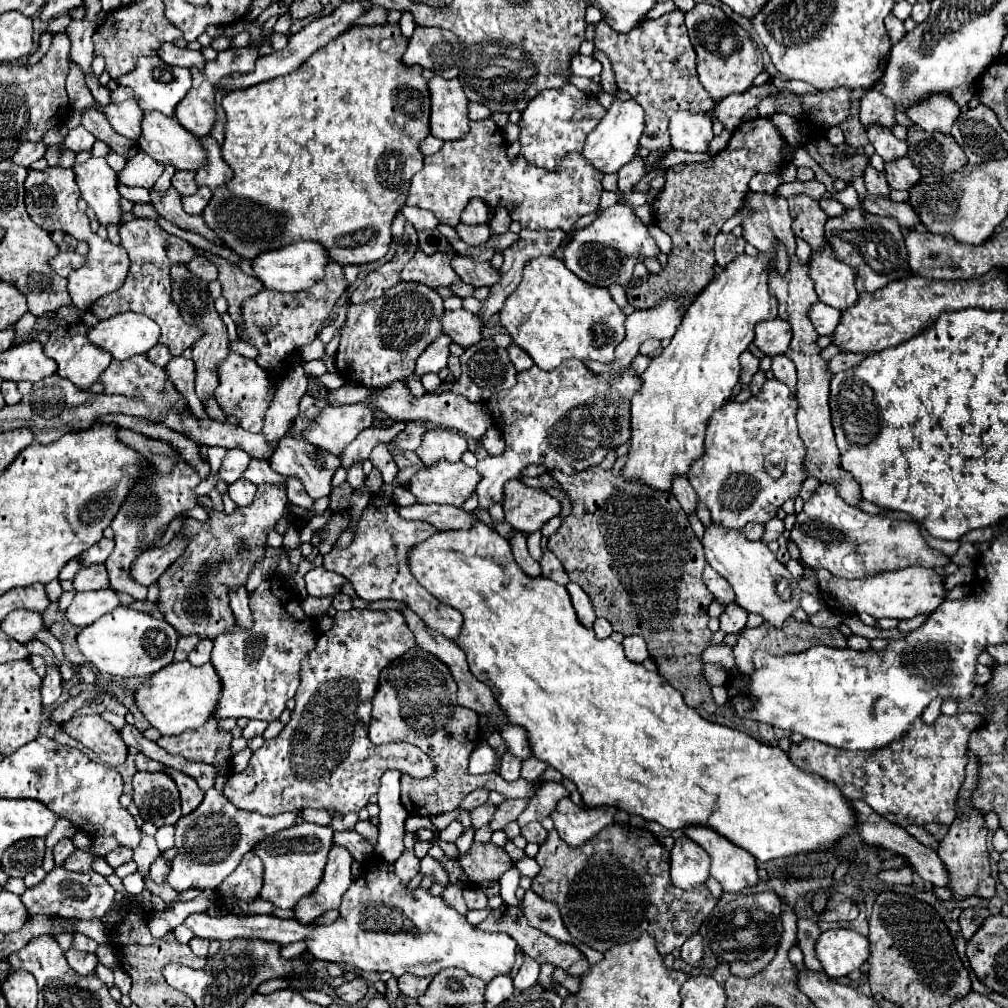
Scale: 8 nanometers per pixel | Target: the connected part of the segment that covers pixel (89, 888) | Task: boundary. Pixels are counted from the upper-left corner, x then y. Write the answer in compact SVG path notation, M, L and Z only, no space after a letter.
M54 867L42 883L30 887L20 897L28 915L60 915L60 917L76 917L76 919L100 919L110 905L114 903L114 889L106 881L106 877L96 871L74 873L64 867Z

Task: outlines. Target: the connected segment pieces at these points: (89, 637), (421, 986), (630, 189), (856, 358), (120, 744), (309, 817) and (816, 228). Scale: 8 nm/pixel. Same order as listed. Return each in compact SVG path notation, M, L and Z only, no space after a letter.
M120 607L106 613L96 623L84 627L76 637L78 649L90 665L102 673L118 677L142 677L160 671L172 663L176 641L178 635L172 625L130 607Z
M404 973L402 977L398 977L398 987L400 987L400 993L404 993L406 997L418 999L426 991L430 981L432 977L416 977L416 975Z
M634 157L632 163L624 165L624 169L620 169L618 173L618 187L624 193L634 193L634 187L644 179L646 175L646 167L640 161L640 157Z
M844 351L844 353L838 353L836 357L832 357L828 367L832 367L832 373L840 373L840 371L846 371L846 369L850 369L850 367L856 367L866 355L870 355L870 353L852 353L852 351Z
M84 715L84 717L72 717L62 725L62 729L80 741L84 747L94 751L94 755L112 767L124 765L128 757L128 745L112 727L106 723L100 715Z
M304 809L304 821L318 823L318 825L330 825L330 817L322 809Z
M808 195L790 197L790 215L792 215L792 229L796 237L804 239L812 251L824 249L826 237L824 237L824 223L828 221L828 215L820 209L818 201L810 199Z

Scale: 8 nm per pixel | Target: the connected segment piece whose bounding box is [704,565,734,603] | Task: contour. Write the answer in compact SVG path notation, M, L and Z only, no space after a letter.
M706 565L706 569L704 569L704 583L718 601L722 601L722 603L734 601L734 591L732 591L730 583L718 571L714 571L710 565Z

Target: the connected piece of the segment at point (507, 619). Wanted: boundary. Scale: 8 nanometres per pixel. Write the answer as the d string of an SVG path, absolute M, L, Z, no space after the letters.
M478 521L468 531L438 531L428 541L424 541L412 549L408 563L410 563L414 577L418 579L418 583L424 589L428 589L442 603L446 603L446 605L450 605L462 613L464 627L462 627L462 633L458 637L458 645L466 651L468 665L470 665L470 671L474 673L474 677L492 689L496 701L500 703L500 707L506 713L508 723L522 725L528 731L528 739L530 739L534 757L546 761L550 767L558 769L566 779L576 783L578 793L582 795L582 801L588 807L612 805L616 809L626 811L628 815L640 815L644 821L656 821L662 827L666 827L668 831L684 829L690 825L710 827L716 833L720 833L722 837L726 837L728 841L732 841L734 845L746 849L760 863L766 863L770 859L788 857L788 855L798 855L798 853L828 851L834 847L836 841L840 841L844 835L848 835L856 829L856 823L858 823L856 809L842 795L840 789L836 789L832 783L824 781L822 777L816 777L816 775L810 775L810 773L796 769L792 765L792 761L788 759L788 755L780 747L764 745L764 743L752 739L750 735L746 735L742 731L734 731L730 727L722 727L722 725L716 725L716 723L702 719L692 707L688 707L684 703L682 695L670 683L658 681L658 679L664 679L660 673L646 671L640 663L628 661L624 657L620 643L614 643L612 639L598 641L594 637L592 629L584 629L576 617L576 611L570 603L566 587L558 585L556 581L552 581L550 577L544 577L544 575L528 577L526 573L522 573L522 569L516 565L516 561L512 557L510 543L504 537L500 537L498 533L494 533L490 527L486 527L484 523Z

